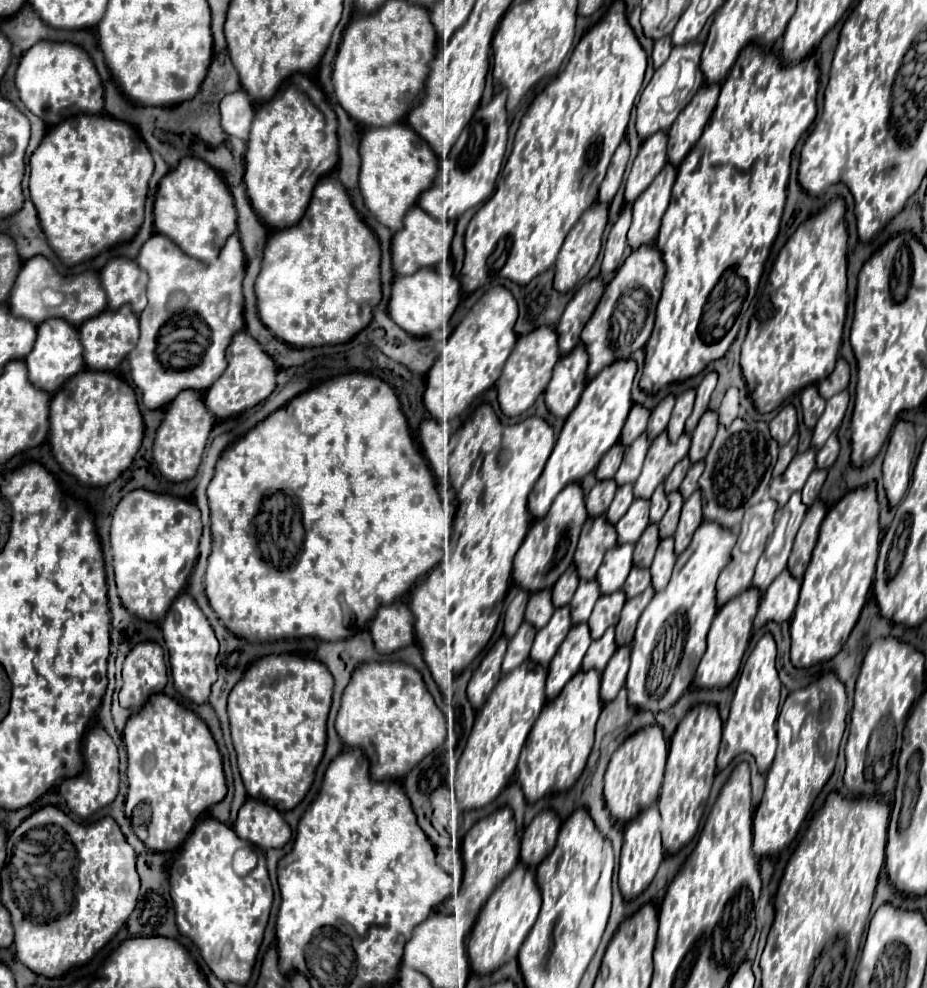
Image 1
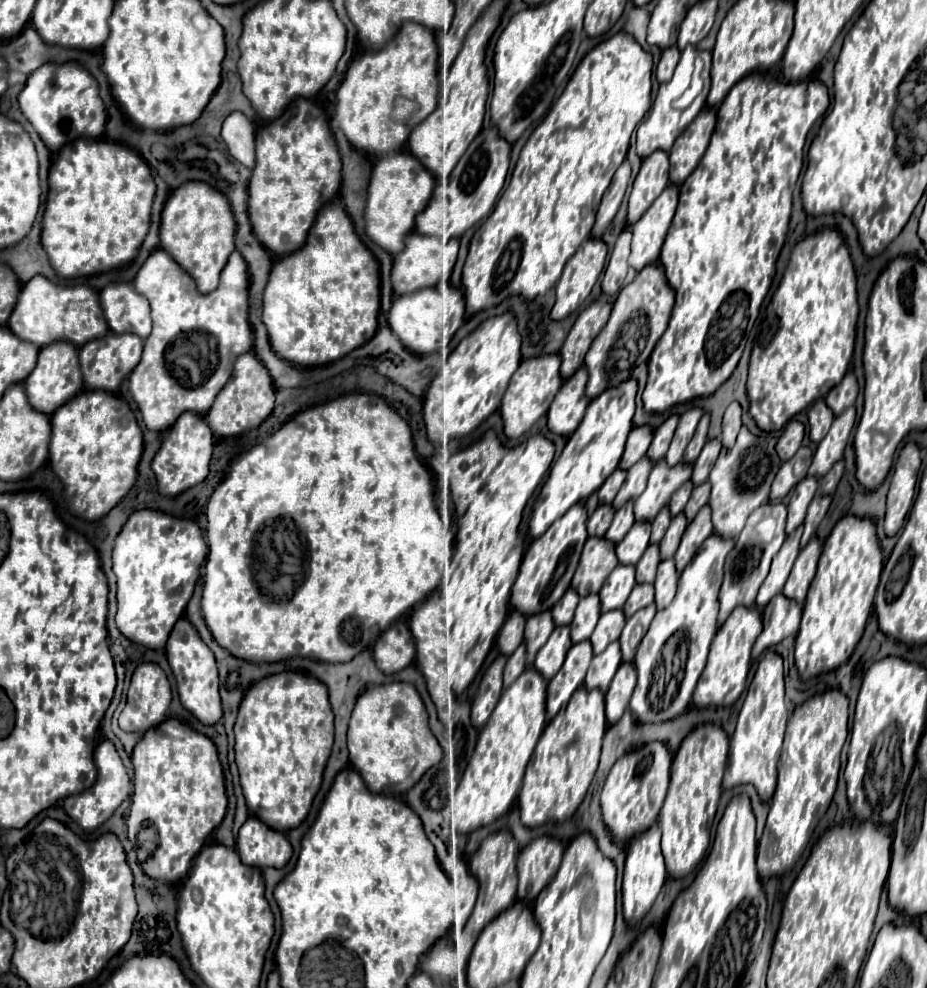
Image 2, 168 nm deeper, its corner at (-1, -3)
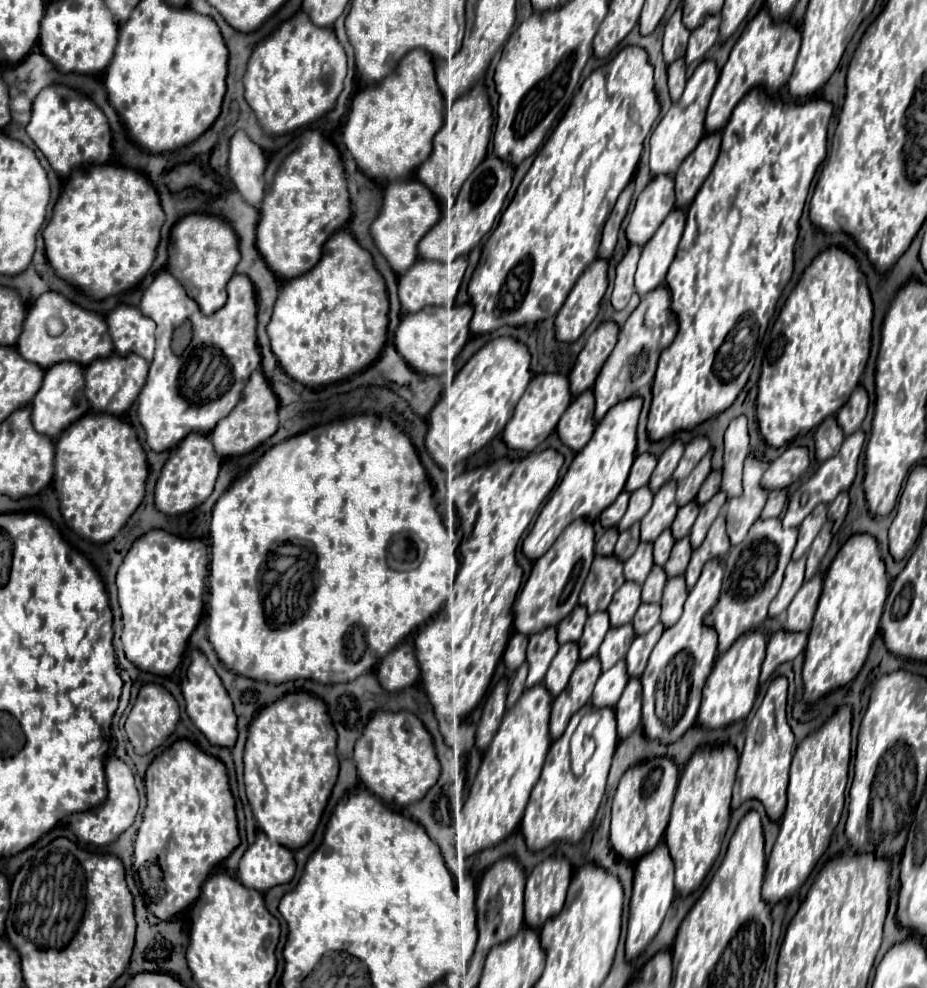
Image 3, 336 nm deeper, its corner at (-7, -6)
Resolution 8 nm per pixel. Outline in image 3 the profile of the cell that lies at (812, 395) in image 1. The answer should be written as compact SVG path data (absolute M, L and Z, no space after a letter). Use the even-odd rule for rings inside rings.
M828 416L828 420L824 420L824 424L820 424L816 428L814 440L816 440L816 460L818 462L832 458L840 450L840 444L844 440L844 432L838 426L834 416Z

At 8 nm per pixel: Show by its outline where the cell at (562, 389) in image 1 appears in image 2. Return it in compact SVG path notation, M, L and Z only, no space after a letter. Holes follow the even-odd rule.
M586 367L578 369L578 373L574 373L574 377L570 377L570 381L566 381L562 385L562 389L558 391L558 397L554 397L554 405L550 405L550 413L548 413L548 429L556 435L562 437L570 437L576 427L580 425L580 421L584 419L588 401L584 395L586 389Z

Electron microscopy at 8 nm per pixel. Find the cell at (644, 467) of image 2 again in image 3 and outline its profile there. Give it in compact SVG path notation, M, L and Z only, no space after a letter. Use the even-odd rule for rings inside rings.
M642 486L642 488L634 490L630 494L630 504L628 504L628 510L626 510L624 518L618 524L618 530L626 530L636 520L642 520L642 516L650 510L650 506L652 506L652 490L648 486Z

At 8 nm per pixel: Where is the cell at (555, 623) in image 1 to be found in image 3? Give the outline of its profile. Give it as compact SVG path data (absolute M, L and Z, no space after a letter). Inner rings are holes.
M568 642L568 644L562 644L558 654L554 656L548 672L546 672L546 678L544 678L544 686L548 688L548 692L552 696L558 696L566 684L568 684L568 678L574 670L574 666L578 664L578 644L576 642Z

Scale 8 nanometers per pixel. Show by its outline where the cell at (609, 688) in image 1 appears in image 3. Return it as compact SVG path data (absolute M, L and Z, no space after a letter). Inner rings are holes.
M630 678L624 688L624 696L618 700L614 708L620 738L628 738L632 730L640 724L640 692L642 692L640 680Z

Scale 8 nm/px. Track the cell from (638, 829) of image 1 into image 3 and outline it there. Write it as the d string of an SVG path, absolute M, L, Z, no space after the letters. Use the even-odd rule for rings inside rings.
M660 842L648 856L642 856L636 862L634 872L634 892L630 900L630 918L628 918L628 938L626 938L626 958L636 958L656 936L670 904L674 900L674 864L668 856L668 846Z

